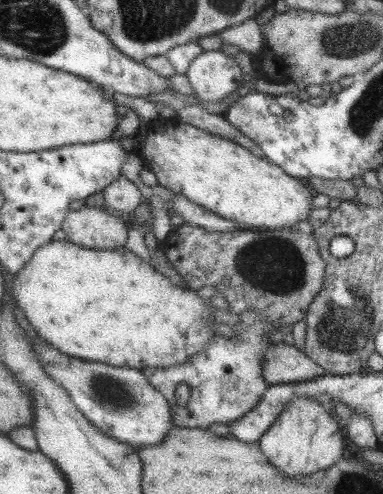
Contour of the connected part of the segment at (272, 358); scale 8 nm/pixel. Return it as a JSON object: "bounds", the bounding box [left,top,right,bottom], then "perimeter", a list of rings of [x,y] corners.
{"bounds":[263,341,327,385],"perimeter":[[[288,341],[272,343],[264,351],[263,379],[269,385],[303,382],[327,374]]]}

